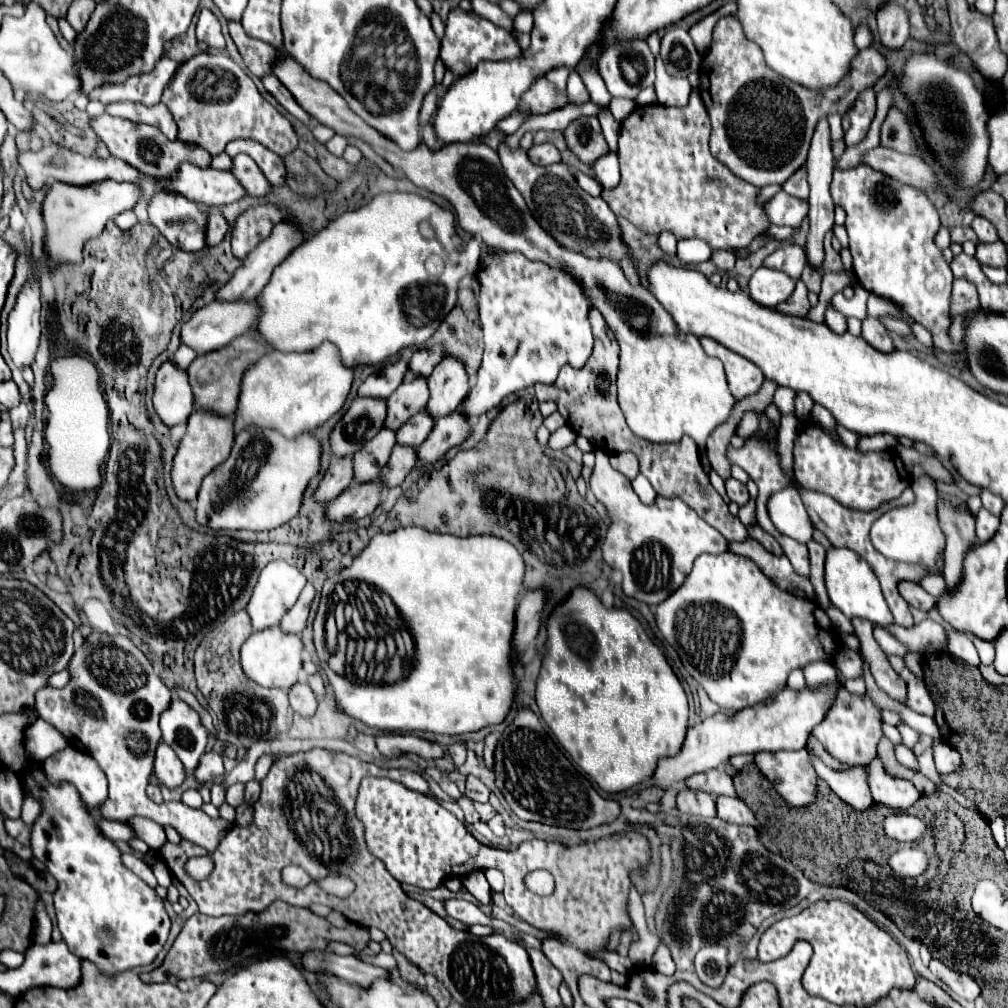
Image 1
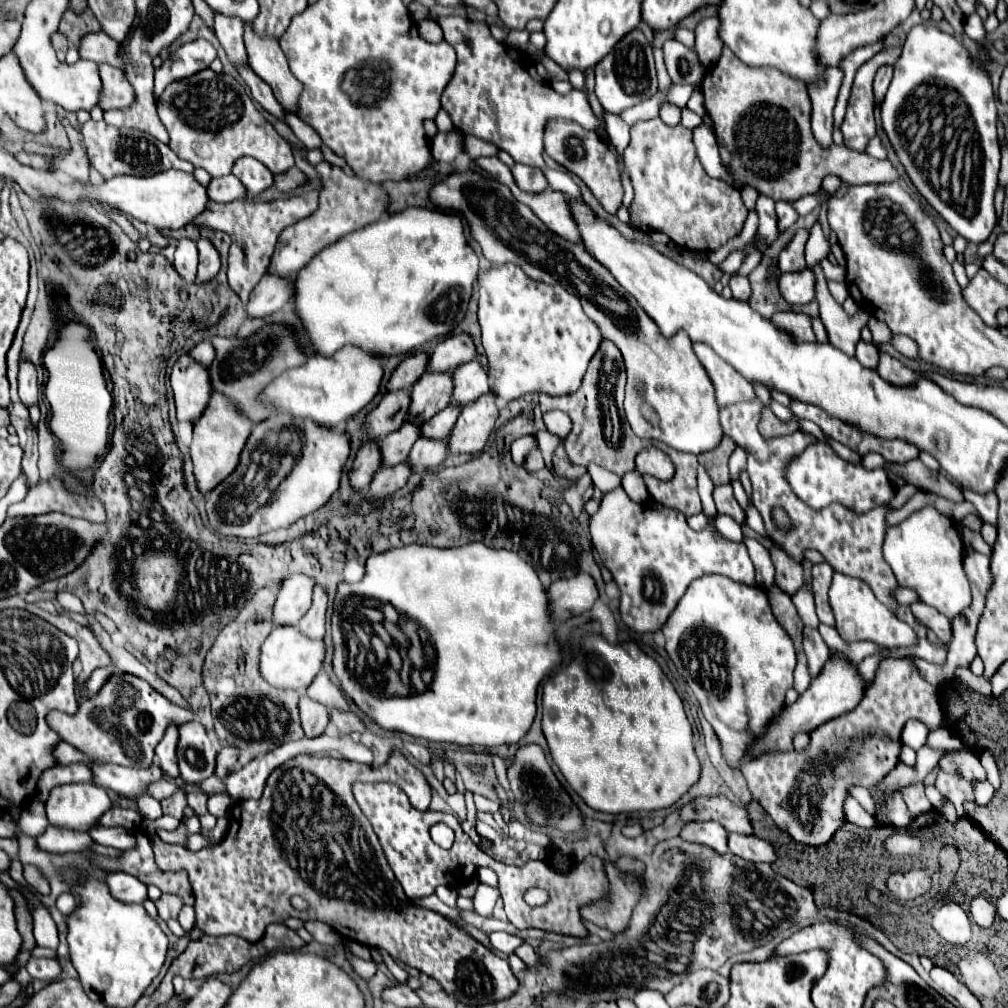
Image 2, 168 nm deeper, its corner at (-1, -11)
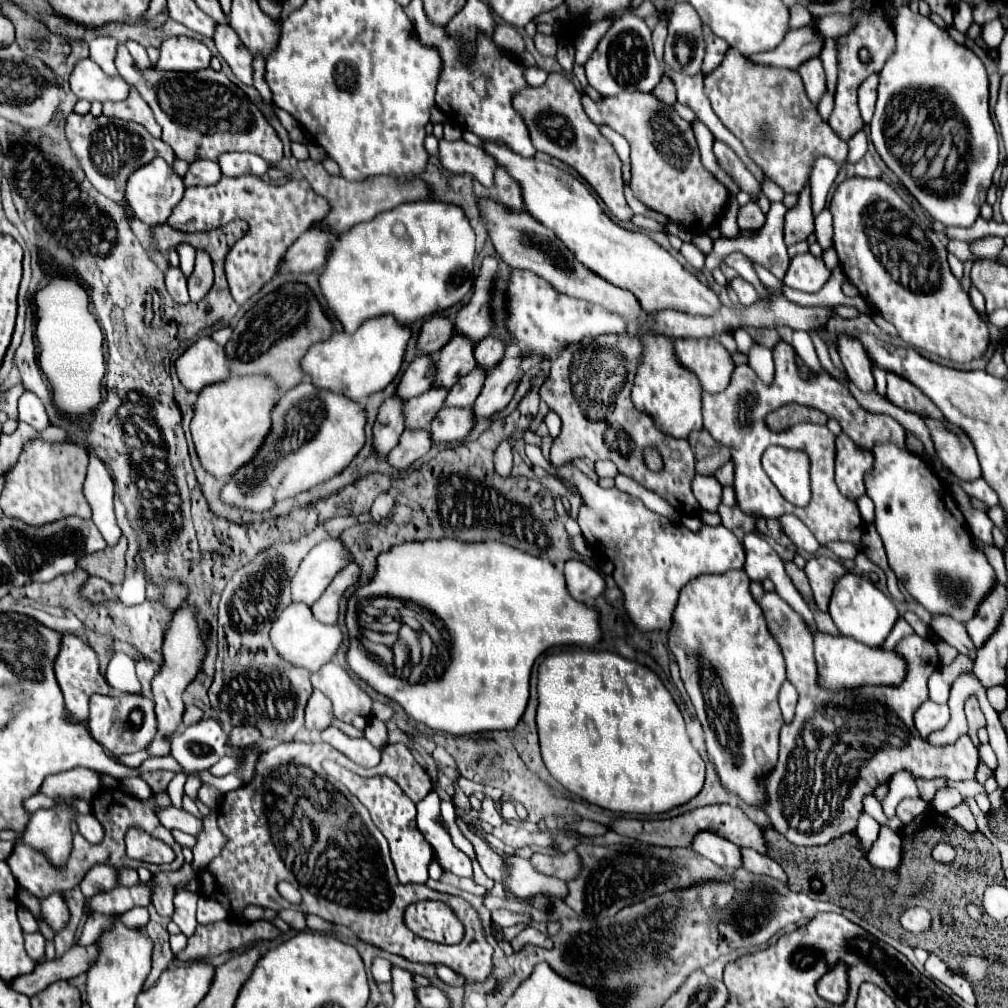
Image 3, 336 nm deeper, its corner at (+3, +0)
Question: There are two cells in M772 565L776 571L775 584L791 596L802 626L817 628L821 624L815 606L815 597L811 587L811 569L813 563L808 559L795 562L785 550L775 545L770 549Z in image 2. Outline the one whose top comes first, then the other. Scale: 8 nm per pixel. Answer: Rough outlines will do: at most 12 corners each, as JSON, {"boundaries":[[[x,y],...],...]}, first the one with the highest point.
{"boundaries":[[[775,545],[770,549],[775,584],[789,596],[804,587],[800,562]],[[800,563],[806,583],[791,595],[802,626],[817,628],[821,624],[811,587],[813,563]]]}

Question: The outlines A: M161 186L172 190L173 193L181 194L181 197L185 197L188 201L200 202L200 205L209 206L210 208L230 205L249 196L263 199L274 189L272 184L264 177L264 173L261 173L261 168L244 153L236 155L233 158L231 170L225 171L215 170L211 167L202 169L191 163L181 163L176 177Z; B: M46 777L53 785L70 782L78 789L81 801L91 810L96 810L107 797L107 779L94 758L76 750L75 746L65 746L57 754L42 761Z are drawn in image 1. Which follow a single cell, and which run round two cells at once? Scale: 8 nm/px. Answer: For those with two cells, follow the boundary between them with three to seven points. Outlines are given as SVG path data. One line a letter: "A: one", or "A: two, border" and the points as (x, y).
A: two, border (231, 170), (240, 183), (249, 195)
B: one

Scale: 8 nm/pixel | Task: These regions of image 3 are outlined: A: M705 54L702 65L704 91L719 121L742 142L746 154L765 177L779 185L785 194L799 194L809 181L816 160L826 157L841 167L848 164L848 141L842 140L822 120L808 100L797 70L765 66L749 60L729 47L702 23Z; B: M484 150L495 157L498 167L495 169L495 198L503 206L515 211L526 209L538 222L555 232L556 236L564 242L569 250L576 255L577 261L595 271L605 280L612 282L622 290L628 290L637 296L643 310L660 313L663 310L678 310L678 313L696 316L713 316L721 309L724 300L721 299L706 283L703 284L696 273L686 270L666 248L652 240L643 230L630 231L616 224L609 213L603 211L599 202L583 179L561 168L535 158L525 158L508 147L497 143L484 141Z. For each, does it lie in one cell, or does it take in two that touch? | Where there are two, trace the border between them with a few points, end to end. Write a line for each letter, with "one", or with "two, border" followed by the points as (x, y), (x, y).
A: two, border (729, 47), (723, 54), (721, 61), (704, 75)
B: two, border (498, 166), (502, 165), (517, 181), (521, 188), (524, 208)

